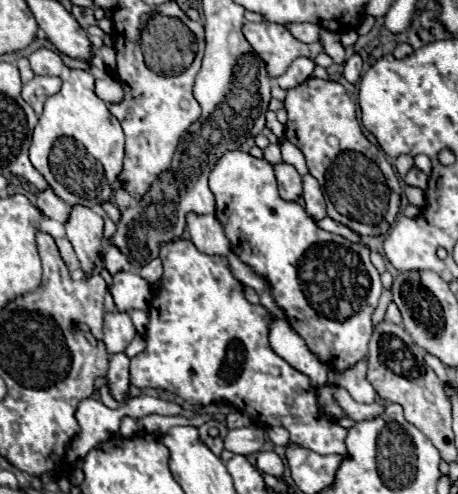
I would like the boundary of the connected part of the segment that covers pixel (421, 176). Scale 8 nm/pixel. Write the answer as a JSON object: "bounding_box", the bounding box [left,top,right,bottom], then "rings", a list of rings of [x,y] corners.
{"bounding_box":[406,166,428,190],"rings":[[[416,166],[414,168],[410,168],[410,172],[406,174],[406,184],[410,184],[410,186],[418,186],[418,188],[422,188],[422,190],[426,190],[426,182],[428,182],[428,176],[422,172],[422,170],[418,170]]]}

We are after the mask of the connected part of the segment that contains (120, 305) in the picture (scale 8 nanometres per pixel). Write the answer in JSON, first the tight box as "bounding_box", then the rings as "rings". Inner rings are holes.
{"bounding_box":[110,272,152,312],"rings":[[[118,272],[114,276],[110,294],[114,296],[114,304],[120,312],[148,310],[152,300],[152,290],[148,282],[134,272]]]}

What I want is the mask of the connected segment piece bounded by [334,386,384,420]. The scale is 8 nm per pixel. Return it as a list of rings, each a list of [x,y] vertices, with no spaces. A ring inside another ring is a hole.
[[[336,386],[334,400],[344,410],[344,414],[350,416],[352,420],[368,420],[372,416],[378,416],[384,410],[384,406],[382,404],[376,404],[376,402],[374,404],[368,404],[368,406],[366,404],[358,404],[342,386]]]

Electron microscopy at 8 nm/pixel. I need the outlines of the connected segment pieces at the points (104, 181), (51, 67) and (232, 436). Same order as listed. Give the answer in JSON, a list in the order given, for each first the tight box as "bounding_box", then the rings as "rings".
[{"bounding_box":[30,70,124,206],"rings":[[[70,70],[70,80],[62,84],[62,90],[54,96],[48,96],[44,102],[44,112],[34,128],[34,138],[30,146],[30,162],[34,168],[46,178],[46,182],[54,188],[54,192],[68,204],[82,206],[98,206],[112,196],[112,184],[122,168],[124,158],[124,132],[120,122],[108,112],[106,102],[102,102],[94,94],[94,74],[88,70]]]},{"bounding_box":[28,48,64,76],"rings":[[[38,48],[36,52],[30,54],[28,60],[30,60],[30,64],[32,64],[34,74],[60,76],[60,72],[62,72],[62,68],[64,68],[62,58],[60,58],[54,50],[48,50],[48,48]]]},{"bounding_box":[224,426,264,454],"rings":[[[258,426],[228,430],[224,438],[224,448],[234,454],[256,454],[262,450],[264,444],[264,430]]]}]

